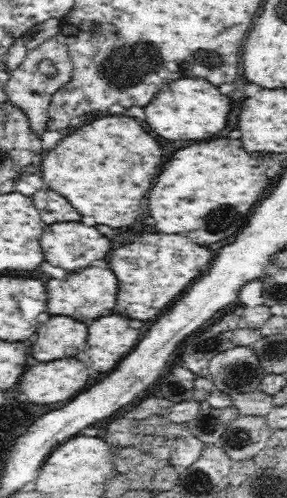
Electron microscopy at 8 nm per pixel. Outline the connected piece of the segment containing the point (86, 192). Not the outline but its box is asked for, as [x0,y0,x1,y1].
[41,116,161,228]

